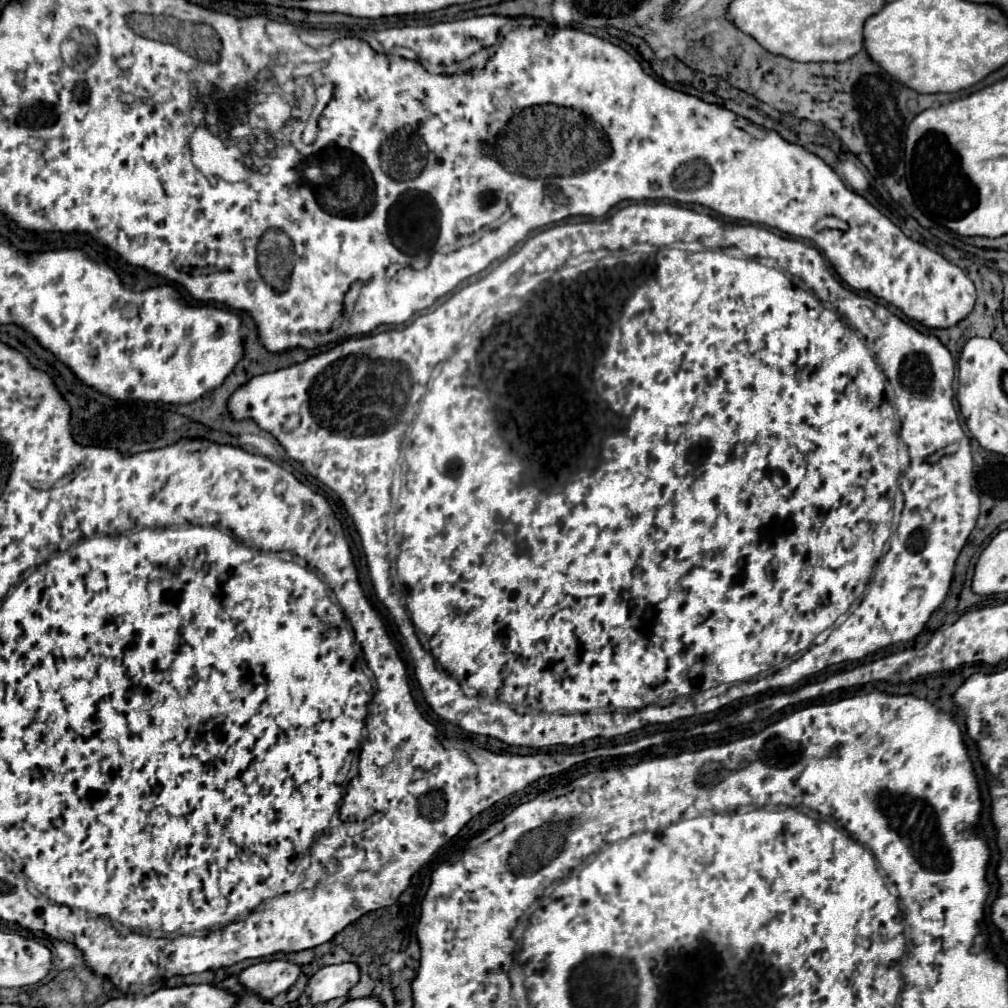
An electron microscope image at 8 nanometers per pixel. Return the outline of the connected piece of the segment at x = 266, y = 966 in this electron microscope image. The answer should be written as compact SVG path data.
M273 959L261 961L241 971L239 983L263 999L273 999L275 995L287 991L297 981L299 973L301 971L297 965L285 959Z

